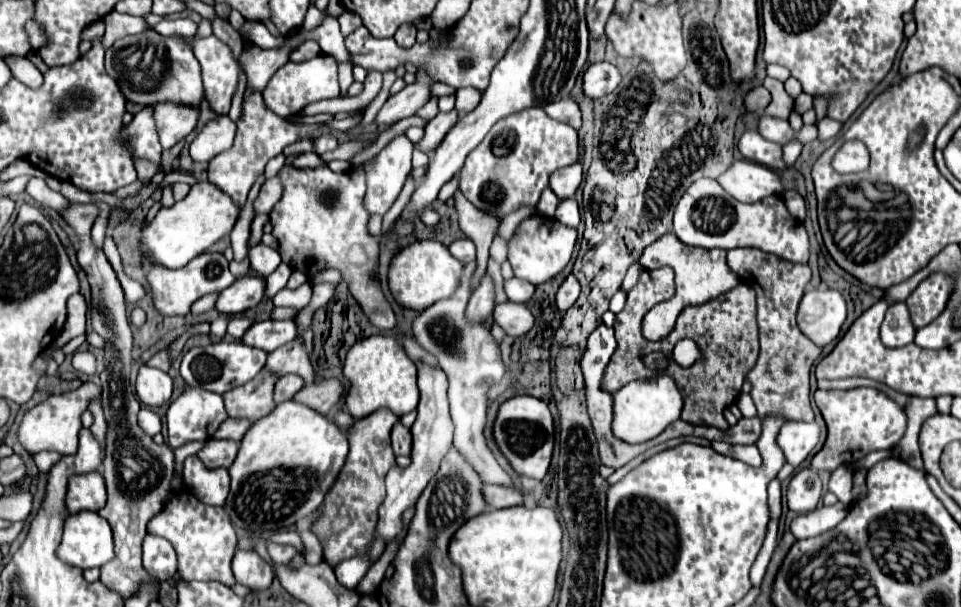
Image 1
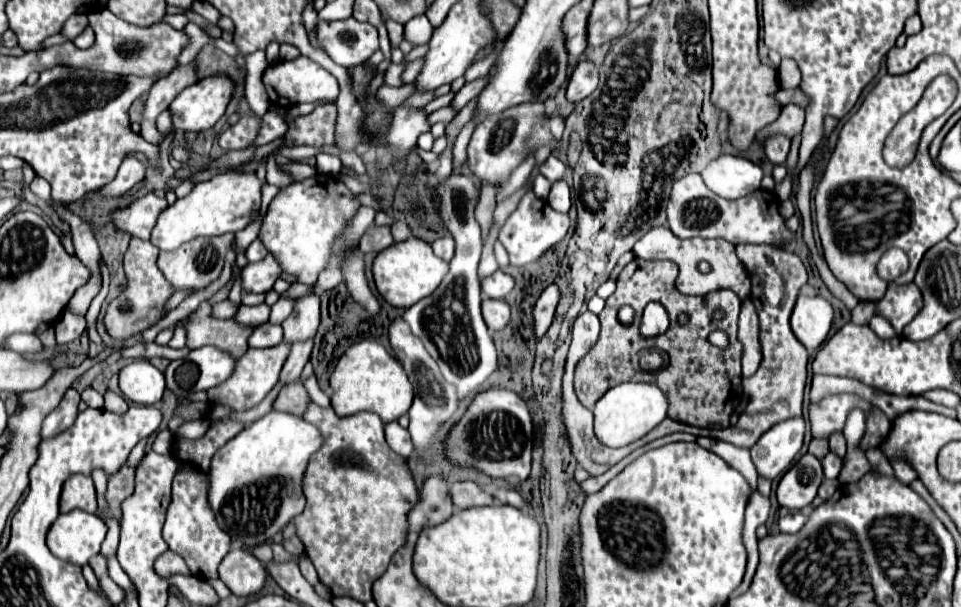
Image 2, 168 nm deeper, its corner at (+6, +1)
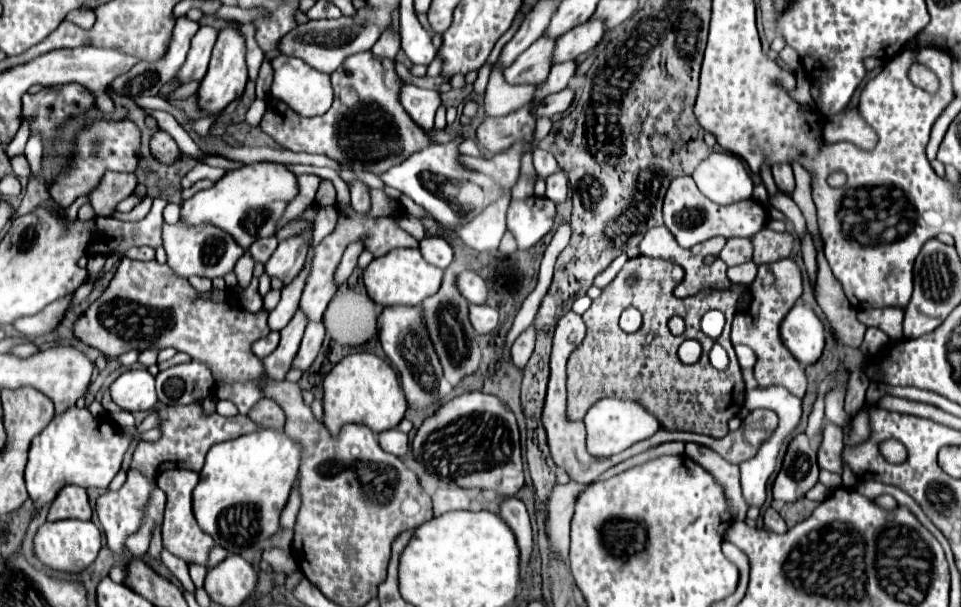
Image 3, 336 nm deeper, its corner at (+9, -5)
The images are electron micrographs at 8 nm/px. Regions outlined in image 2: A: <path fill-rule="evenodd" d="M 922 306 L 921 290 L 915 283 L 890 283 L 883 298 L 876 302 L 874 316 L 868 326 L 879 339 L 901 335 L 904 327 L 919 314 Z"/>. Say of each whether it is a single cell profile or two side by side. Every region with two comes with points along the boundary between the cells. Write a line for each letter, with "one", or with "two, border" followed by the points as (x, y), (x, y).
A: two, border (874, 315), (879, 314), (882, 316), (896, 334)

